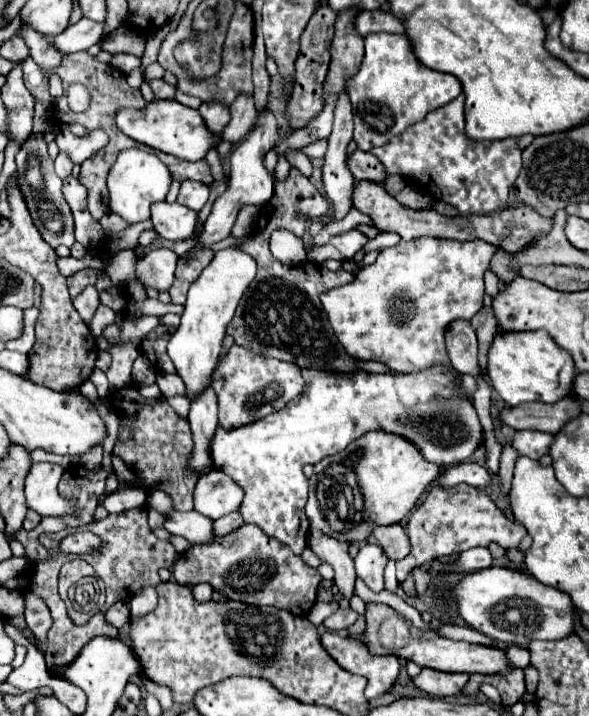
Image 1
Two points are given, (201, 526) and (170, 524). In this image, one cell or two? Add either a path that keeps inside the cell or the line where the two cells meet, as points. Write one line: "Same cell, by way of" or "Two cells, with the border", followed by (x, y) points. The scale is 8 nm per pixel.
Same cell, by way of (171, 525)

